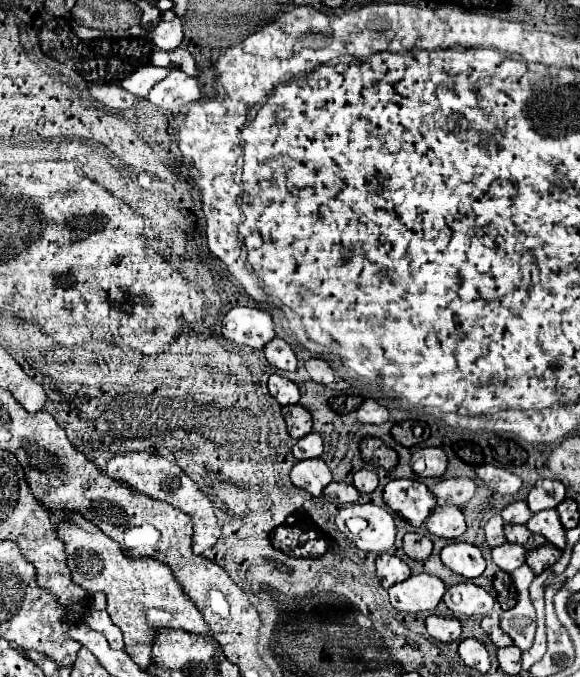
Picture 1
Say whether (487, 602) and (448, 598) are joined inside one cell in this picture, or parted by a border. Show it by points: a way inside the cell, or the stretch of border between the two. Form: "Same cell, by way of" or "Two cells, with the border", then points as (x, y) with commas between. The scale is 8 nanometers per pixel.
Same cell, by way of (486, 599), (454, 606), (448, 601)

